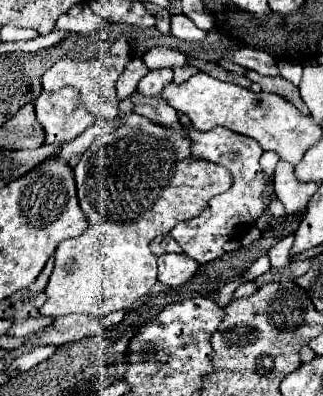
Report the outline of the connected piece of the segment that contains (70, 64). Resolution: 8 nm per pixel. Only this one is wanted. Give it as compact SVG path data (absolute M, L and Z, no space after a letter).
M123 33L107 51L107 55L99 57L99 59L89 59L89 61L77 61L71 57L61 57L51 69L45 71L45 75L41 77L41 85L45 93L53 93L61 87L73 87L79 91L81 95L81 103L85 107L85 111L89 111L91 115L95 115L97 119L115 119L117 117L117 79L123 73L125 65L131 61L131 47L129 47L131 39L127 33Z

